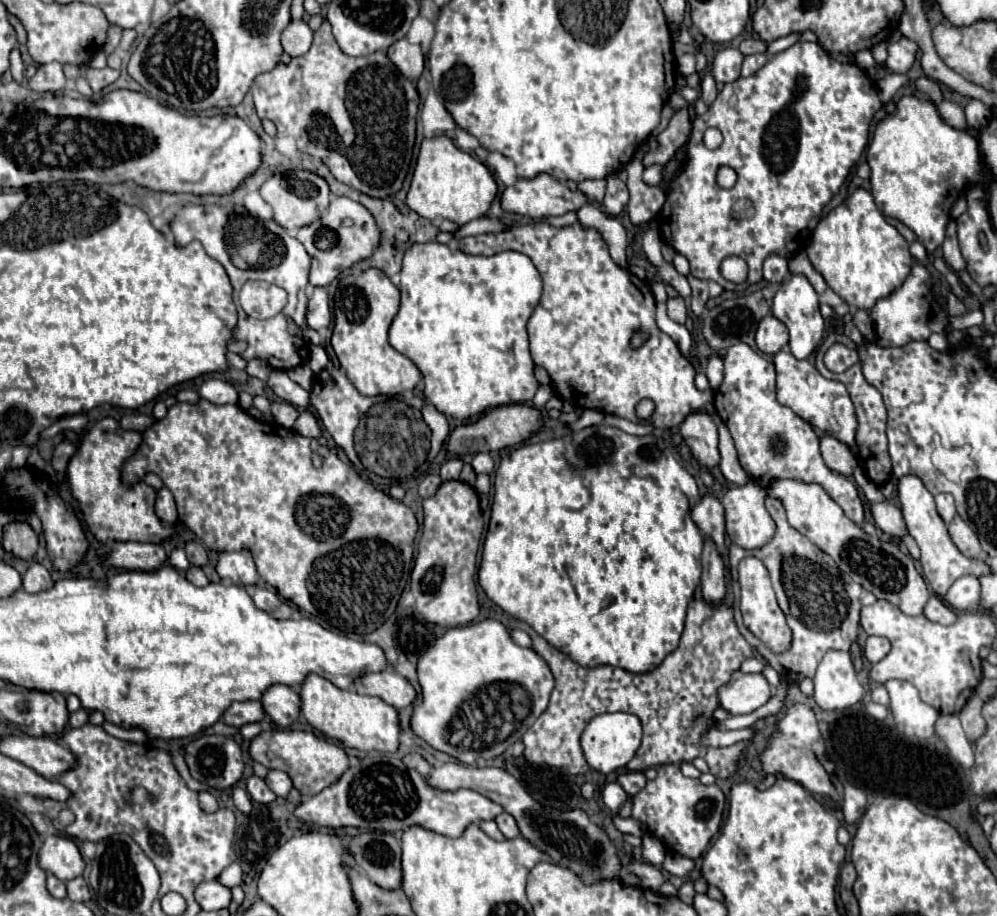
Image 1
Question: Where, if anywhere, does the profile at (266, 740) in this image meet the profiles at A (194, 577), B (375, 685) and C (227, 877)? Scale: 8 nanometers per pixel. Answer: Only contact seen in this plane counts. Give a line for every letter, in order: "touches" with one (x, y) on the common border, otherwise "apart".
A: apart
B: apart
C: apart

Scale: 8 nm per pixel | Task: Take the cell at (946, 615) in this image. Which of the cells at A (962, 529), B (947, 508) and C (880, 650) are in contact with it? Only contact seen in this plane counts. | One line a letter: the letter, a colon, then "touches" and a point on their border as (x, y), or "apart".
A: apart
B: apart
C: apart

